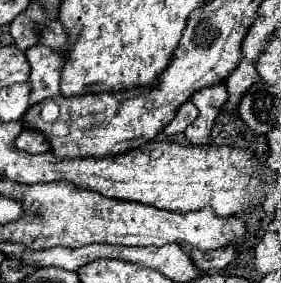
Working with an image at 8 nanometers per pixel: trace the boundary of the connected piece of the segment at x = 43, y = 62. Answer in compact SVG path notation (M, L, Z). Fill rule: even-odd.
M31 47L25 51L25 57L31 65L31 95L29 95L29 107L47 99L47 97L57 97L59 91L59 77L63 69L63 61L59 53L51 51L49 47Z

